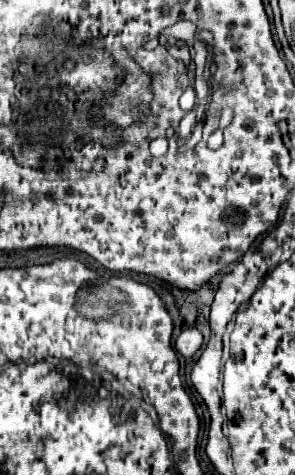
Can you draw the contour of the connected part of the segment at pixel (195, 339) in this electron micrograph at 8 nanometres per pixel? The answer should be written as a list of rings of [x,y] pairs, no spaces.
[[[190,327],[190,329],[182,331],[176,339],[176,349],[184,357],[192,357],[200,347],[202,347],[202,333],[196,327]]]

